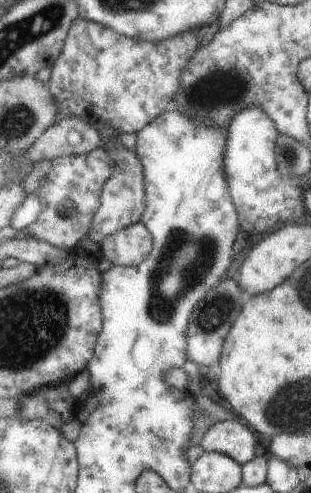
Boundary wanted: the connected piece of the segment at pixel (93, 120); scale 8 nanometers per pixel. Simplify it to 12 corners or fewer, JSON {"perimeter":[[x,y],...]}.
{"perimeter":[[75,18],[45,83],[58,118],[136,133],[203,30],[157,43]]}

